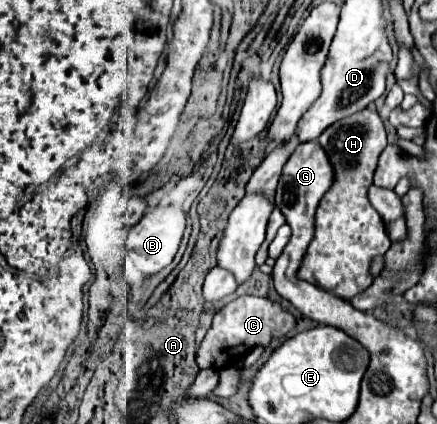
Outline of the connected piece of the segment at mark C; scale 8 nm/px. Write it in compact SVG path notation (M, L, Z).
M244 295L234 301L230 301L226 307L222 307L214 319L212 327L208 329L200 353L196 357L200 369L224 369L236 365L252 347L268 347L272 339L286 335L296 325L296 319L292 313L280 307L280 303L274 303L266 297L252 297Z

